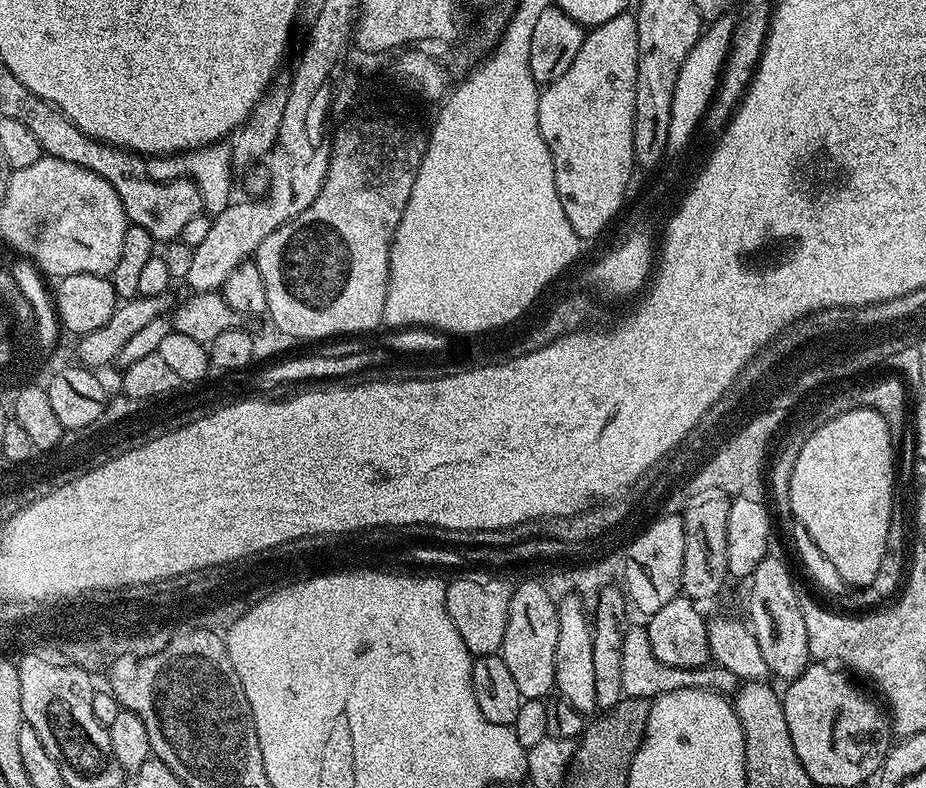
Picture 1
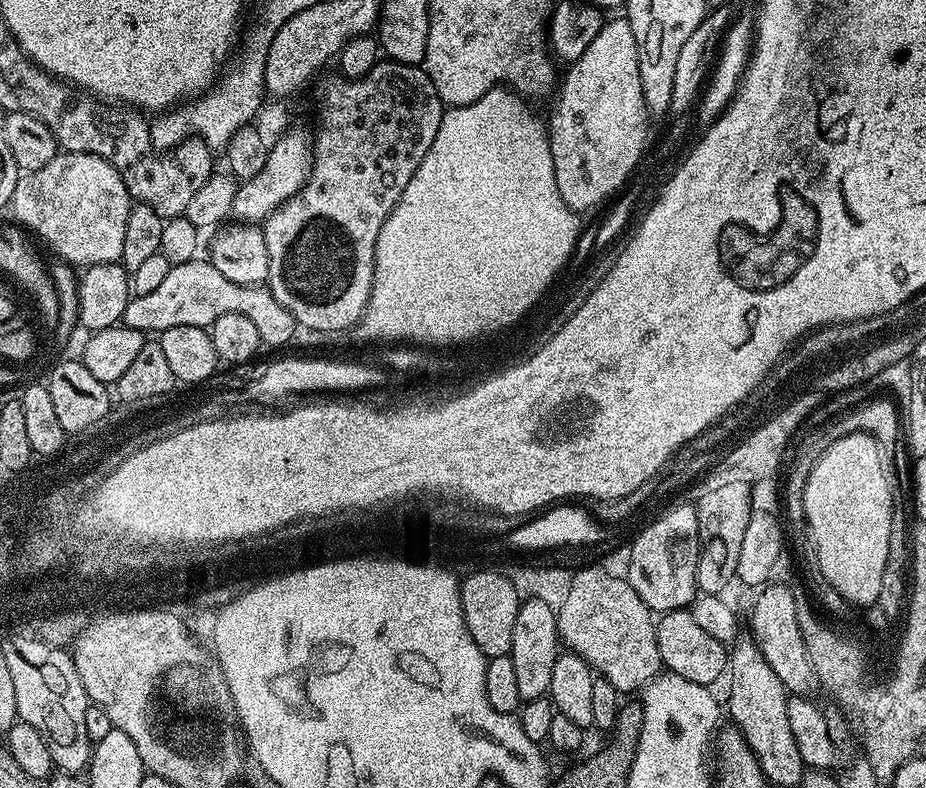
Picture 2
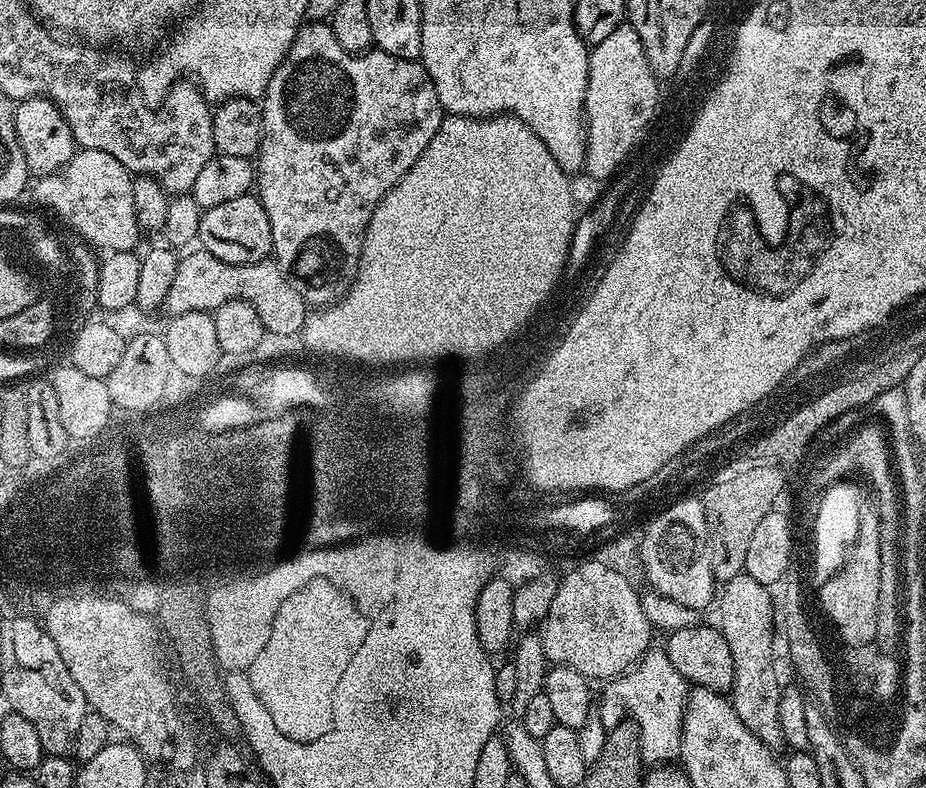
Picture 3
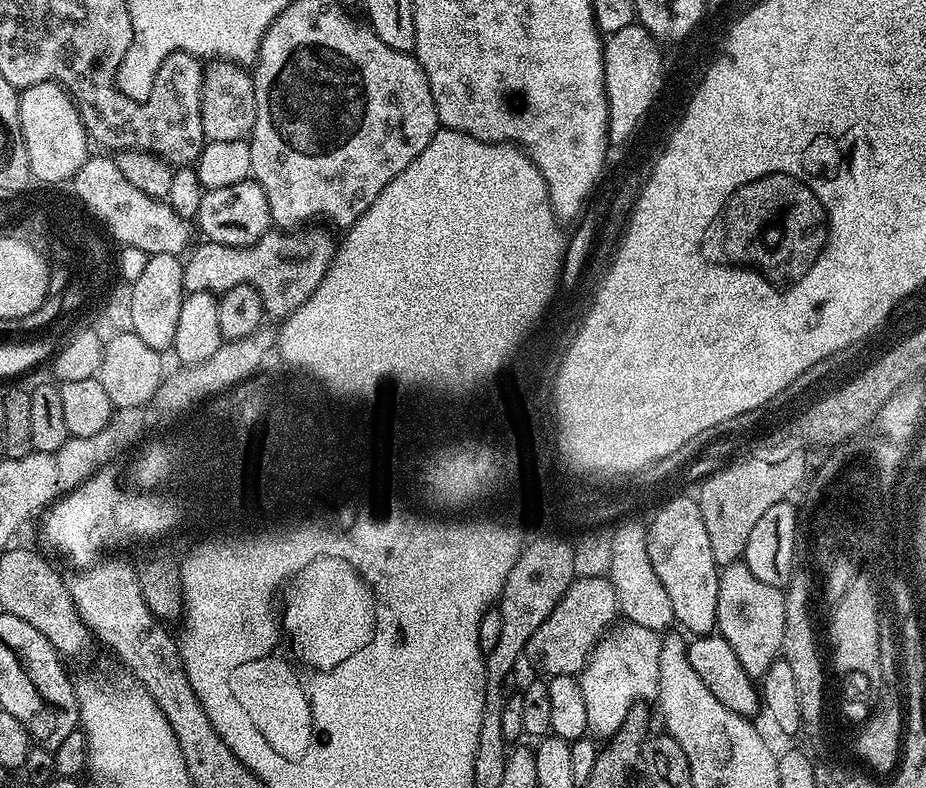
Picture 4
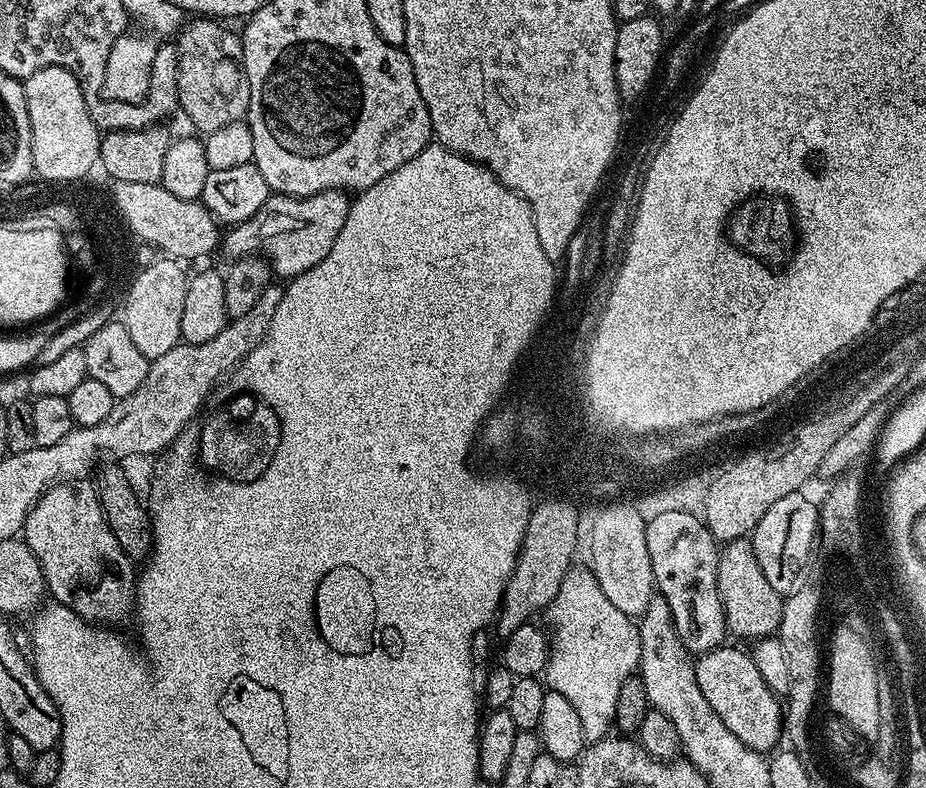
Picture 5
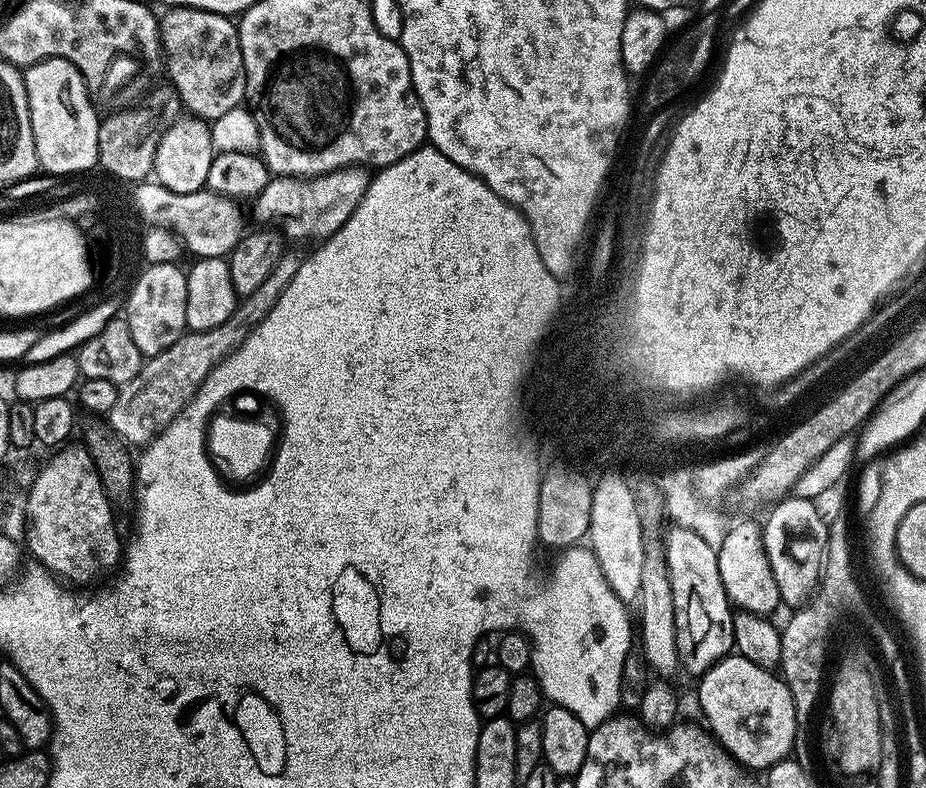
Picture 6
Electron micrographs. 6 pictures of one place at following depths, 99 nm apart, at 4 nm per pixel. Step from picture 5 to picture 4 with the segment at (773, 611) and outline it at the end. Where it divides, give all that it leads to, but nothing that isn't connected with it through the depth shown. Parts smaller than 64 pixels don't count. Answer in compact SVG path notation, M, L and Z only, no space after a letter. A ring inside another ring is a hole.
M743 562L725 564L718 578L718 610L715 631L734 650L742 670L753 678L762 678L781 655L786 626L785 593L754 578Z

